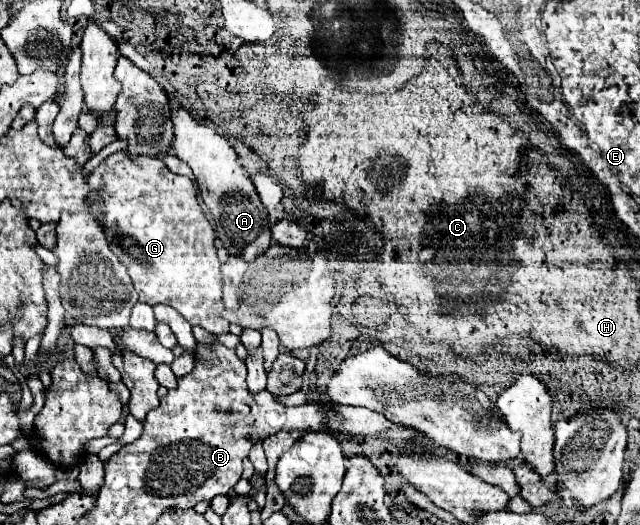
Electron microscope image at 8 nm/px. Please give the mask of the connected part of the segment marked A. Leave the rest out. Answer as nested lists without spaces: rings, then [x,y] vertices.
[[[176,109],[172,115],[172,123],[174,155],[194,171],[200,197],[212,215],[218,239],[232,257],[242,257],[246,259],[246,263],[252,263],[272,245],[272,235],[266,207],[260,203],[256,187],[246,175],[246,169],[242,167],[236,151],[222,135],[216,133],[216,129],[196,123],[186,109]]]

